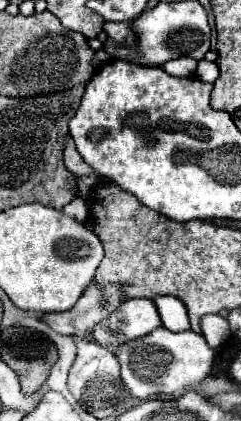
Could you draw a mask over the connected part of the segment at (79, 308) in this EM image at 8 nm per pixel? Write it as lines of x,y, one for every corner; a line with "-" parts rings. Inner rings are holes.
90,283
70,311
46,313
42,315
42,321
60,335
84,335
104,321
124,299
126,295
120,285
108,285
102,289
96,283

